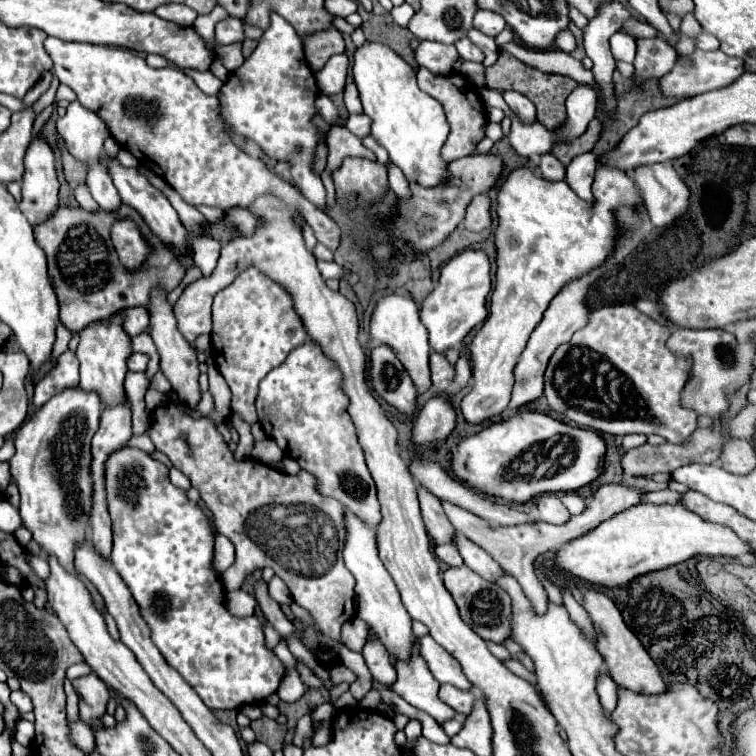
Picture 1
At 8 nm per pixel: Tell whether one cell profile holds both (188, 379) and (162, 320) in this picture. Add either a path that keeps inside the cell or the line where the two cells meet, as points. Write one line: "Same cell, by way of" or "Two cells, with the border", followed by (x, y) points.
Same cell, by way of (172, 351)

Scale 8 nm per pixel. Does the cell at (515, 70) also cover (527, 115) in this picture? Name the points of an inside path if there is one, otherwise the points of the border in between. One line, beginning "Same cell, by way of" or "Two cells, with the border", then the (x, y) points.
Two cells, with the border (501, 93), (505, 90), (516, 90), (524, 94), (533, 102), (536, 108), (536, 121)

